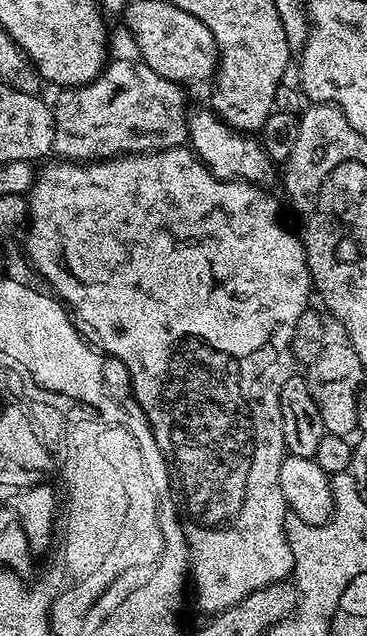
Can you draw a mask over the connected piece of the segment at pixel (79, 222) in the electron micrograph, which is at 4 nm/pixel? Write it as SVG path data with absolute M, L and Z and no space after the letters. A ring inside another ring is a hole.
M191 146L171 147L165 151L148 151L145 155L118 155L114 159L102 159L94 163L73 163L71 161L55 161L49 167L40 167L36 176L36 182L32 185L30 198L28 199L28 222L26 224L26 232L28 236L24 239L22 250L28 256L28 262L35 267L39 273L41 280L45 284L49 283L53 287L51 290L70 308L71 314L75 316L81 324L85 323L90 330L96 334L95 342L107 354L112 355L118 361L122 361L122 365L126 365L128 370L128 381L132 384L132 395L138 401L138 405L144 410L144 415L148 419L148 427L152 430L152 435L156 439L156 444L160 446L160 452L164 454L167 466L172 467L172 475L176 478L176 483L180 486L180 491L184 494L184 503L182 499L182 515L185 520L187 518L192 522L184 527L184 536L188 538L190 564L190 583L196 586L196 603L202 610L207 613L219 613L230 609L234 605L238 605L247 595L254 593L258 589L262 589L267 583L283 583L293 574L292 566L294 565L294 553L290 553L290 545L288 538L284 532L284 517L286 514L286 504L282 497L282 485L280 484L280 474L282 473L282 461L286 454L284 445L284 434L282 433L282 409L280 408L280 394L282 393L282 385L286 385L286 381L294 374L294 360L292 358L292 350L290 349L290 341L294 337L294 325L298 322L298 317L303 311L309 310L308 294L313 294L312 274L308 272L308 258L304 252L304 245L300 241L299 234L287 231L280 224L280 219L276 216L276 203L267 195L263 186L246 183L242 179L219 179L210 173L210 169L201 163L196 152Z

